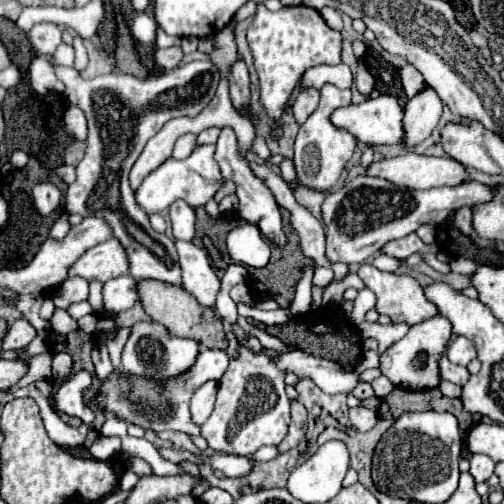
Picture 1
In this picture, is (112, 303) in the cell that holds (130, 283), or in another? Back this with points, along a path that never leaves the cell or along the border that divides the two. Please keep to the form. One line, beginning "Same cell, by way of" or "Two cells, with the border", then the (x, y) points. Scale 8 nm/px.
Same cell, by way of (122, 291)

